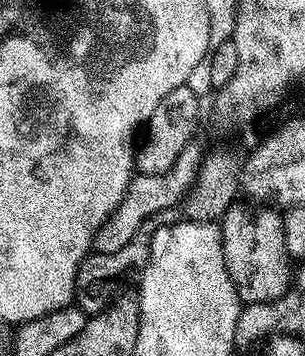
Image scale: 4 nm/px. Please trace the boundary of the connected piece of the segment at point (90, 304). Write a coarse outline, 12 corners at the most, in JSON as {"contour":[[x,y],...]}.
{"contour":[[163,208],[119,252],[90,252],[79,264],[73,302],[103,312],[140,279],[159,228],[182,221]]}

